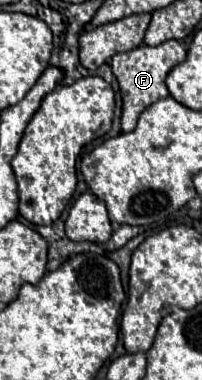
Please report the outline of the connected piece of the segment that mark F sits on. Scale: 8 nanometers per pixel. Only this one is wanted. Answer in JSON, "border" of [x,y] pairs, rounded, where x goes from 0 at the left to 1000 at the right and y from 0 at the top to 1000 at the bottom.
{"border":[[[832,105],[792,121],[683,121],[644,137],[604,137],[604,142],[574,142],[554,153],[554,189],[594,221],[594,247],[604,258],[604,303],[599,303],[599,342],[604,347],[653,347],[673,337],[673,321],[683,321],[683,305],[743,279],[762,274],[772,263],[792,258],[822,258],[832,253],[832,232],[812,221],[832,189],[901,168],[921,158],[921,126],[871,111],[871,105]]]}

